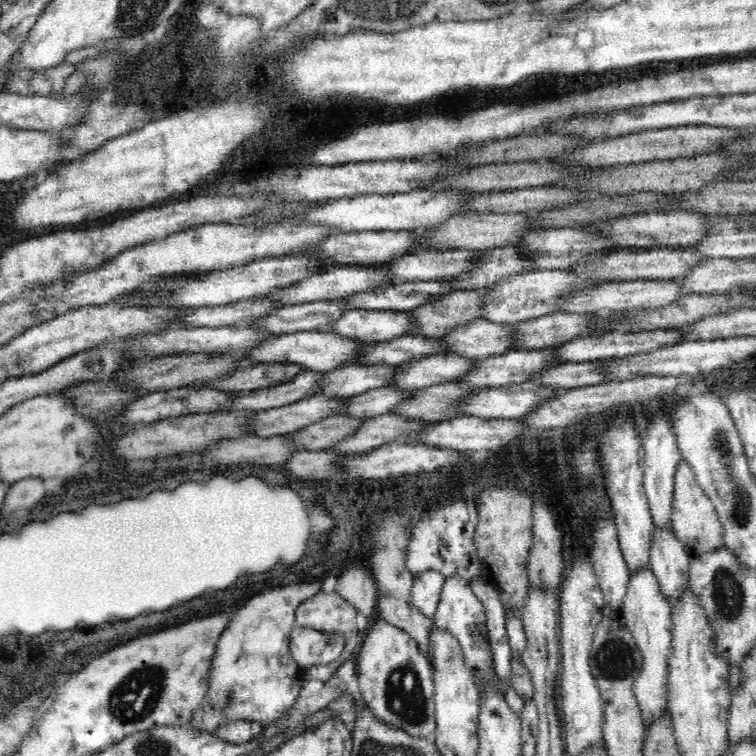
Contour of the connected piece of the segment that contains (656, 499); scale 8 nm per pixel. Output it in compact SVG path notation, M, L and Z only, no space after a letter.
M656 414L650 420L641 444L644 448L643 488L648 499L654 526L660 527L660 529L672 527L671 502L673 501L674 477L682 453L673 432L673 424L666 415Z

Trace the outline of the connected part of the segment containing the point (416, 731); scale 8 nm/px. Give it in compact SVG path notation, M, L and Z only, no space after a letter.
M380 614L373 616L371 629L359 647L357 681L364 704L376 717L412 736L434 741L437 724L431 668L412 636L388 623Z

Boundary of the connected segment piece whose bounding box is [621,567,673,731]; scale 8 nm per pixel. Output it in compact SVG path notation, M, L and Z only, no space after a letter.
M644 567L630 575L621 611L623 620L626 622L626 628L632 633L644 661L642 673L634 682L633 689L634 695L638 699L638 705L640 705L644 730L647 731L647 728L668 708L667 656L670 654L671 644L673 643L671 606L668 599L664 597L664 593L660 589L660 583L658 583L651 567Z

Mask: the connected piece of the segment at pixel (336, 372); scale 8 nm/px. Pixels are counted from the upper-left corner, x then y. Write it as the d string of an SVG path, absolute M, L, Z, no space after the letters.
M348 364L322 374L324 378L316 395L342 399L358 396L376 388L388 388L392 378L398 373L396 373L396 366Z

